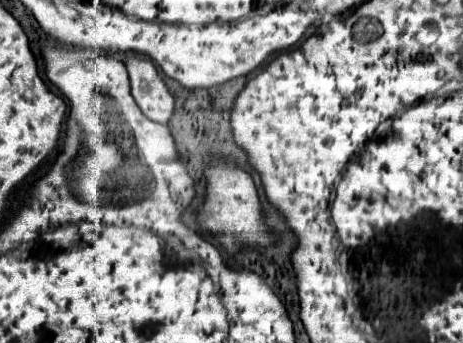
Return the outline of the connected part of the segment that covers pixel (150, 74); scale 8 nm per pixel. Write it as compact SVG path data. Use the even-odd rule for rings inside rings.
M133 57L125 61L125 67L131 81L131 95L143 115L155 123L167 125L175 109L175 99L159 77L155 65L149 59Z

